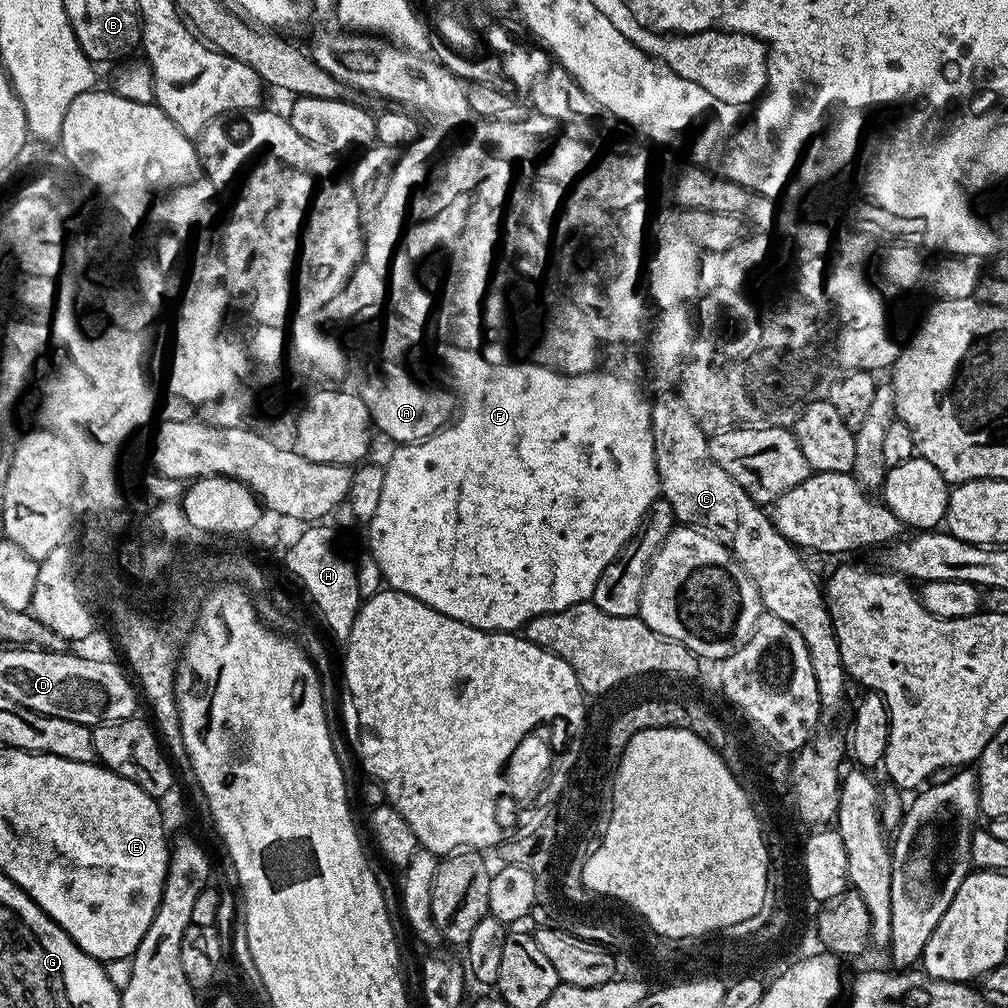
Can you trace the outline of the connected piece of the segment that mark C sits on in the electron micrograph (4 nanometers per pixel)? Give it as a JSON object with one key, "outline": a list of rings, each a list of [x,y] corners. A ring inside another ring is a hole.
{"outline":[[[683,395],[660,396],[656,401],[654,399],[651,401],[650,407],[652,449],[660,483],[660,496],[666,502],[670,502],[670,510],[674,510],[676,520],[681,525],[699,528],[700,531],[708,533],[738,561],[742,570],[750,578],[750,582],[754,582],[763,611],[767,615],[782,618],[784,622],[790,622],[794,630],[798,630],[798,634],[802,636],[808,647],[810,666],[814,670],[814,682],[818,684],[821,709],[838,707],[840,699],[844,696],[844,680],[846,681],[844,663],[840,658],[836,631],[824,601],[821,581],[816,581],[815,574],[808,569],[807,562],[800,557],[801,549],[780,534],[772,523],[771,515],[761,505],[755,504],[750,494],[746,494],[746,490],[742,490],[742,486],[738,486],[734,478],[730,478],[730,474],[726,474],[726,470],[722,470],[722,466],[714,462],[708,445],[709,433],[704,432],[702,426],[698,426],[694,414],[690,414],[686,406]]]}

